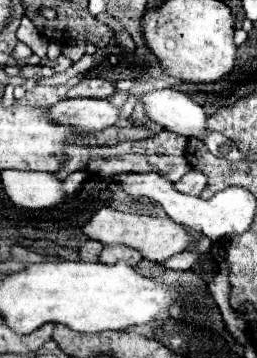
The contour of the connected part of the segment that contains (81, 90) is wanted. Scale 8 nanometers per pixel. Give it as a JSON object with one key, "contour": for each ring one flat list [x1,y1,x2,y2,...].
{"contour":[[85,78,69,90,69,96,73,96,73,98,79,98,79,96,109,98,113,92,115,92,115,86,109,80,105,80,105,78]]}

